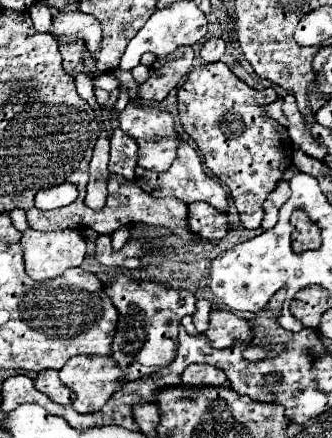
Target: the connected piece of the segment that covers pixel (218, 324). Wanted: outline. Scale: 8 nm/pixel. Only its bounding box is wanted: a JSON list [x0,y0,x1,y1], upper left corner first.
[205,311,253,349]

